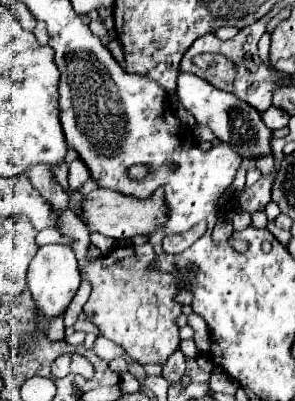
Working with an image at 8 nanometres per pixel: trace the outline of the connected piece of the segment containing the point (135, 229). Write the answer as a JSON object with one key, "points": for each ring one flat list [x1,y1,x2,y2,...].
{"points":[[96,189,82,197,80,207,82,211,78,217,88,227,88,231,100,233,110,239,130,239,134,235,146,235,150,233,150,229,156,229,156,225,162,223,162,217,166,217,166,205,162,205,162,189,158,189,158,193,148,199,134,199,114,191]]}

